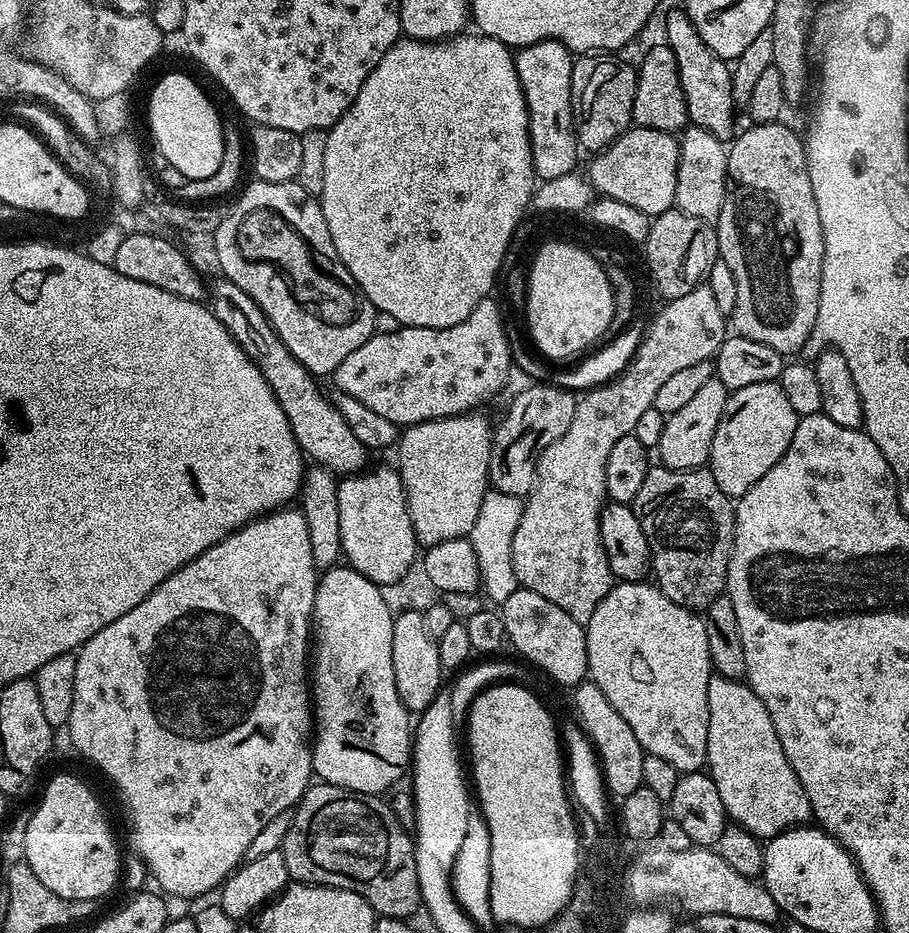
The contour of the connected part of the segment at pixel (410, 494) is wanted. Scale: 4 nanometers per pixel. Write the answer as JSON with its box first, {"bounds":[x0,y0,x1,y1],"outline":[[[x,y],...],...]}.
{"bounds":[399,411,493,546],"outline":[[[479,411],[409,424],[399,433],[400,481],[404,483],[416,543],[431,546],[471,537],[484,493],[489,491],[488,460],[493,425]]]}

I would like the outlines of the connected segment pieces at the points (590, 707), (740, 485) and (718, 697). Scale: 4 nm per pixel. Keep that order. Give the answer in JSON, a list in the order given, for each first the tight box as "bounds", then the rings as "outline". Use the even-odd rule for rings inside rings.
[{"bounds":[574,682,646,798],"outline":[[[591,682],[577,684],[574,689],[576,695],[576,716],[580,728],[591,741],[598,757],[600,770],[603,773],[603,785],[611,795],[623,798],[634,794],[643,785],[642,762],[646,755],[638,738],[634,738],[634,730],[630,730],[626,718],[606,702],[606,694],[598,690],[598,686]],[[613,792],[613,794],[612,794]]]},{"bounds":[708,380,797,498],"outline":[[[775,380],[735,389],[726,402],[718,430],[714,430],[714,442],[708,455],[710,471],[722,494],[733,498],[744,496],[746,490],[786,454],[790,438],[794,438],[797,419],[786,394],[782,394],[782,386]]]},{"bounds":[706,674,813,838],"outline":[[[715,674],[710,678],[706,768],[714,786],[718,786],[718,794],[722,798],[727,819],[757,838],[777,836],[790,828],[807,825],[813,819],[810,798],[806,798],[806,790],[802,790],[802,782],[798,782],[798,774],[794,774],[782,750],[782,742],[778,742],[774,722],[770,722],[770,714],[766,714],[766,706],[762,706],[762,698],[758,698],[758,694],[754,694],[752,687],[744,680],[731,680]]]}]

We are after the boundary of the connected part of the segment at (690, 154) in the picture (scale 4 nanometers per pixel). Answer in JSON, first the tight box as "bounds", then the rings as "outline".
{"bounds":[675,126,730,222],"outline":[[[692,126],[679,137],[679,142],[680,161],[675,207],[686,214],[694,214],[694,218],[715,222],[720,219],[720,211],[730,192],[728,148],[725,141],[706,130]]]}

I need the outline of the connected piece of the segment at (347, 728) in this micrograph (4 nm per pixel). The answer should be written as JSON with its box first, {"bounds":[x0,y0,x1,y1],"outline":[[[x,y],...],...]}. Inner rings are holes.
{"bounds":[310,566,414,794],"outline":[[[337,566],[329,568],[319,577],[316,585],[316,601],[312,607],[315,623],[320,623],[320,637],[314,640],[314,667],[310,672],[310,696],[314,701],[314,743],[312,744],[312,771],[323,783],[337,784],[340,788],[349,788],[351,792],[367,792],[369,794],[384,794],[391,784],[396,784],[404,776],[404,771],[409,771],[414,760],[414,724],[410,719],[410,713],[400,700],[400,695],[394,682],[394,658],[392,647],[394,646],[394,615],[383,601],[381,585],[376,584],[370,578],[366,578],[361,572],[354,571],[350,566]]]}

